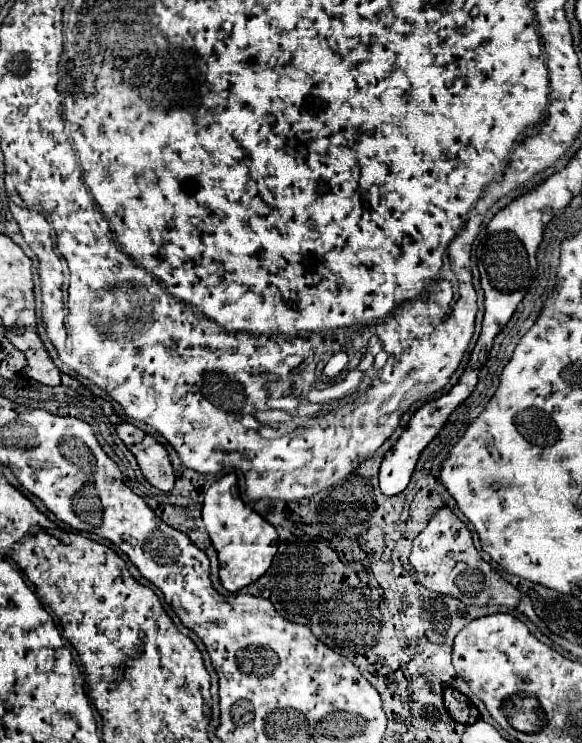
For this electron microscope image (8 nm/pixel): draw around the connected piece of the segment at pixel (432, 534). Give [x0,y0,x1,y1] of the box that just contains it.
[409,507,521,611]

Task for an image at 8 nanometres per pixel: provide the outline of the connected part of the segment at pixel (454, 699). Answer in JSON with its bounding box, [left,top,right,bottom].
[443,689,481,725]

